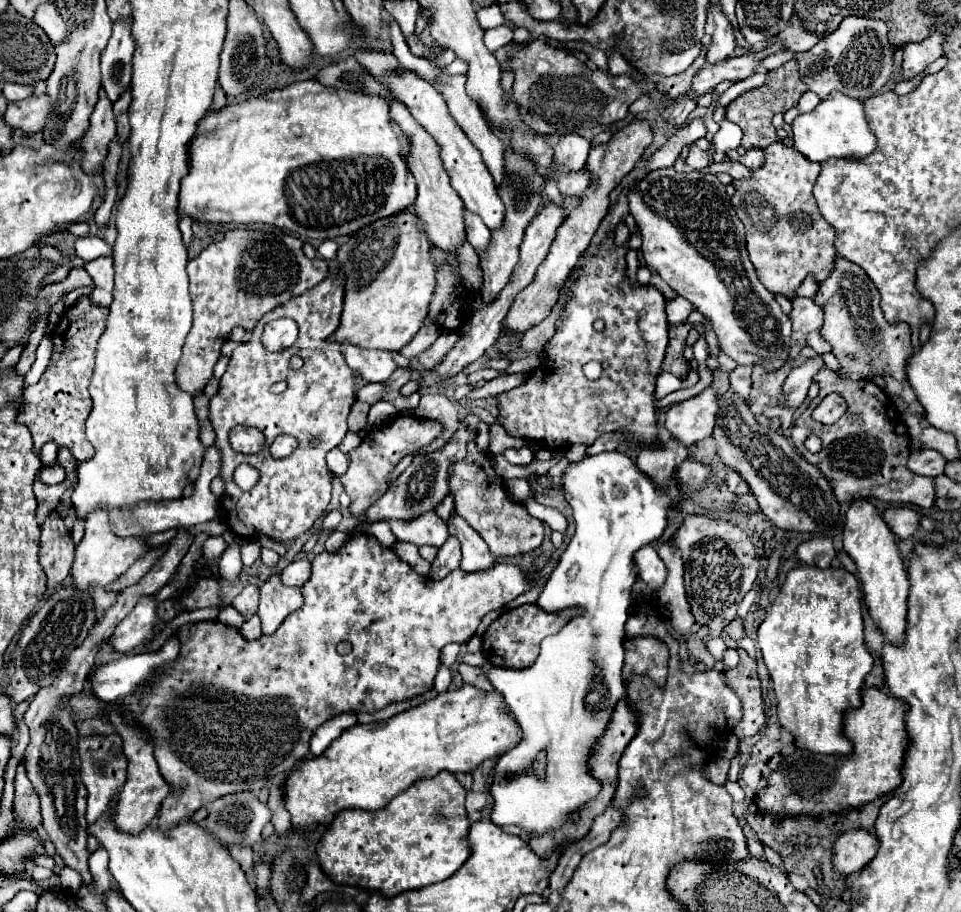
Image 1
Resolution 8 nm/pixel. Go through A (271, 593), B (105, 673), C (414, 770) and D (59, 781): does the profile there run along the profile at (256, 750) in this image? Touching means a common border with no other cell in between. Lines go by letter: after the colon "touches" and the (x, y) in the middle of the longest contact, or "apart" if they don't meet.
A: touches (288, 615)
B: touches (143, 682)
C: touches (297, 764)
D: touches (69, 708)

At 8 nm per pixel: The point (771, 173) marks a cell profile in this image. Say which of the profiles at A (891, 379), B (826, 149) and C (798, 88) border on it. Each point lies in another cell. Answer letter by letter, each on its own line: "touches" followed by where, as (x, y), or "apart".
A: touches (831, 272)
B: touches (805, 157)
C: touches (770, 143)

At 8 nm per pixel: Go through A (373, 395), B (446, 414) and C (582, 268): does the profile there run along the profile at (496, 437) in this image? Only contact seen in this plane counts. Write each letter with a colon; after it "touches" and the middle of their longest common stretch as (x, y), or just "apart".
A: apart
B: apart
C: touches (511, 435)

